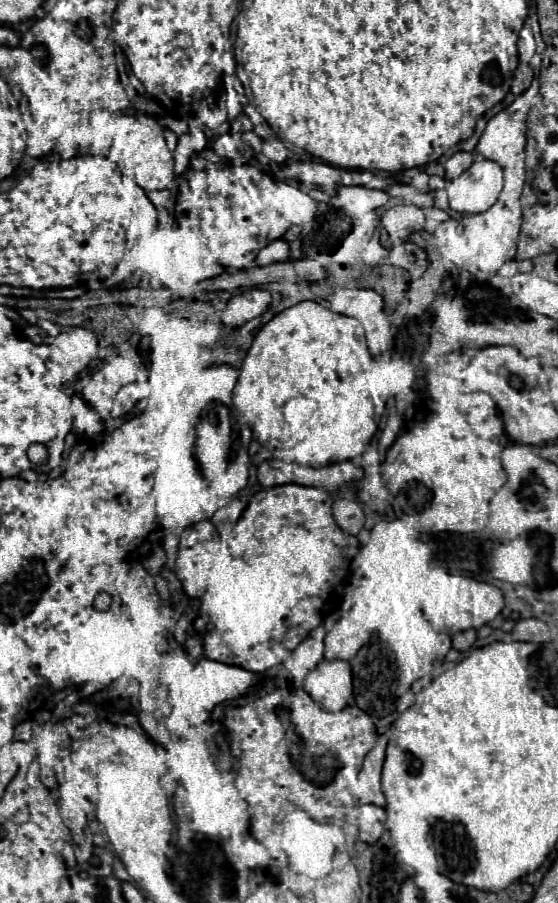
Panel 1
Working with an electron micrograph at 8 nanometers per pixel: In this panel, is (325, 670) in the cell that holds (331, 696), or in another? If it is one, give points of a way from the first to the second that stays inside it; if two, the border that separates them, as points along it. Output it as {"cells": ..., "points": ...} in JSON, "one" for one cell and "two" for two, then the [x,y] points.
{"cells":"one","points":[[332,696]]}

